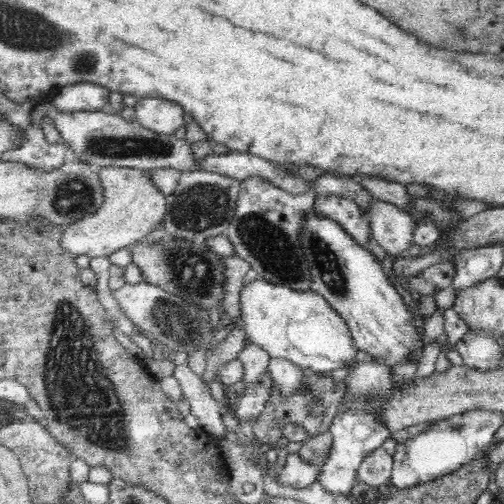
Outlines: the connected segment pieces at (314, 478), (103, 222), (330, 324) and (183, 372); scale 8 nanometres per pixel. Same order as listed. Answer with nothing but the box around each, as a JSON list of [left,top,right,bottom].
[[281,452,323,489],[60,165,166,258],[240,278,359,376],[165,352,225,437]]

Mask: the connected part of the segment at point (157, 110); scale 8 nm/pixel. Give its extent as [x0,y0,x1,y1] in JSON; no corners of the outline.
[135,96,184,134]

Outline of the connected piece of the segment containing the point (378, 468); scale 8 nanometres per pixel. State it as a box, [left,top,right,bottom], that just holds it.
[357,447,393,486]

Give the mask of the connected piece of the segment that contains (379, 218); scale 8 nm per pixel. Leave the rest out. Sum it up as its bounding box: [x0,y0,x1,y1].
[363,198,415,256]

